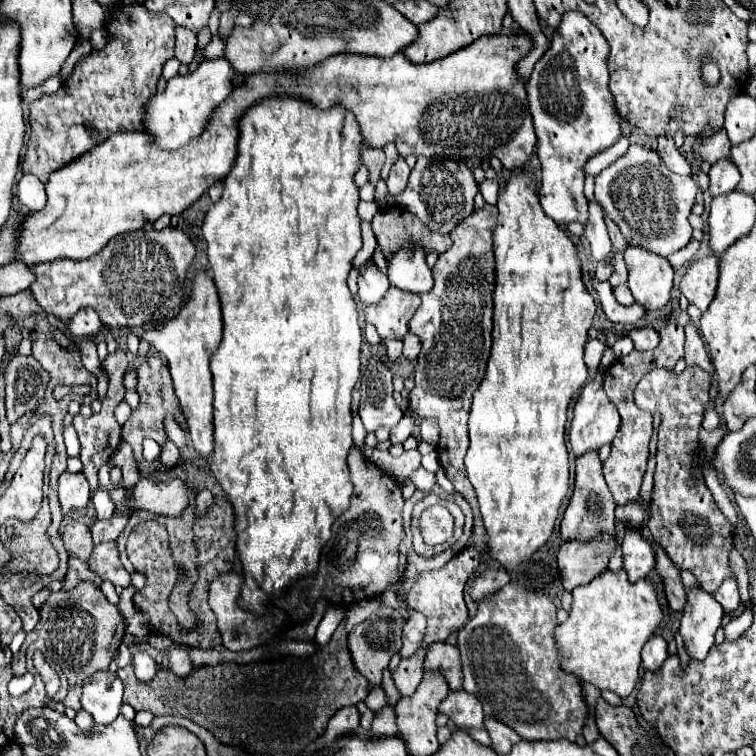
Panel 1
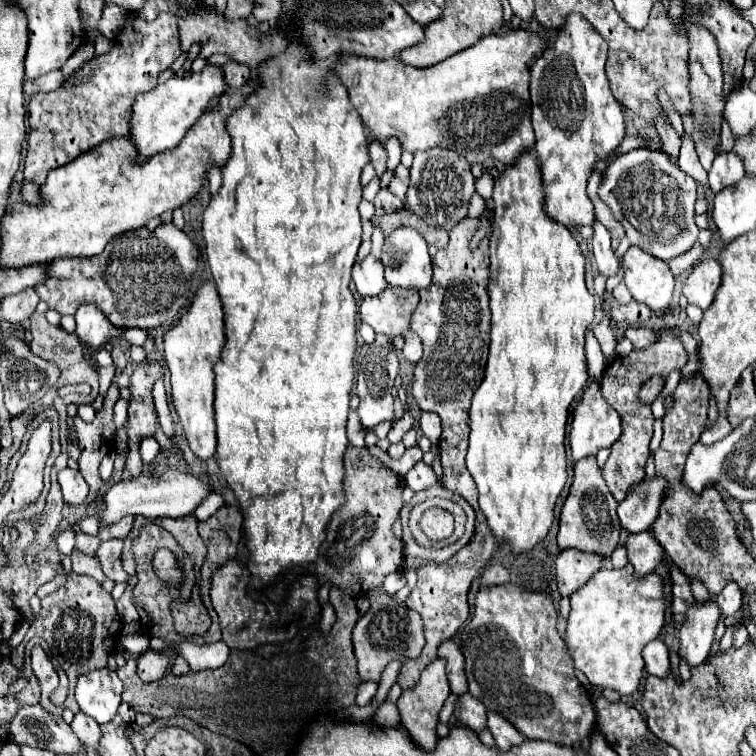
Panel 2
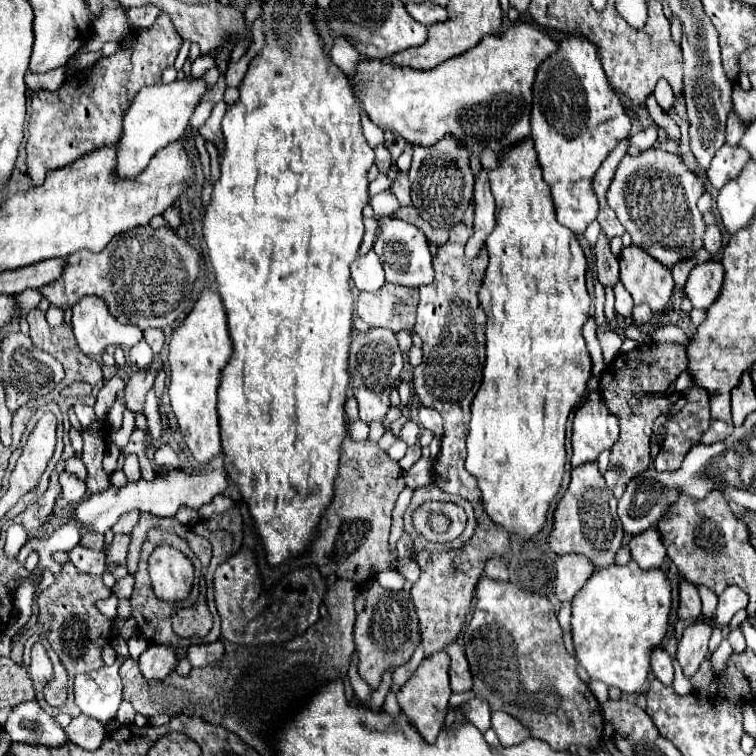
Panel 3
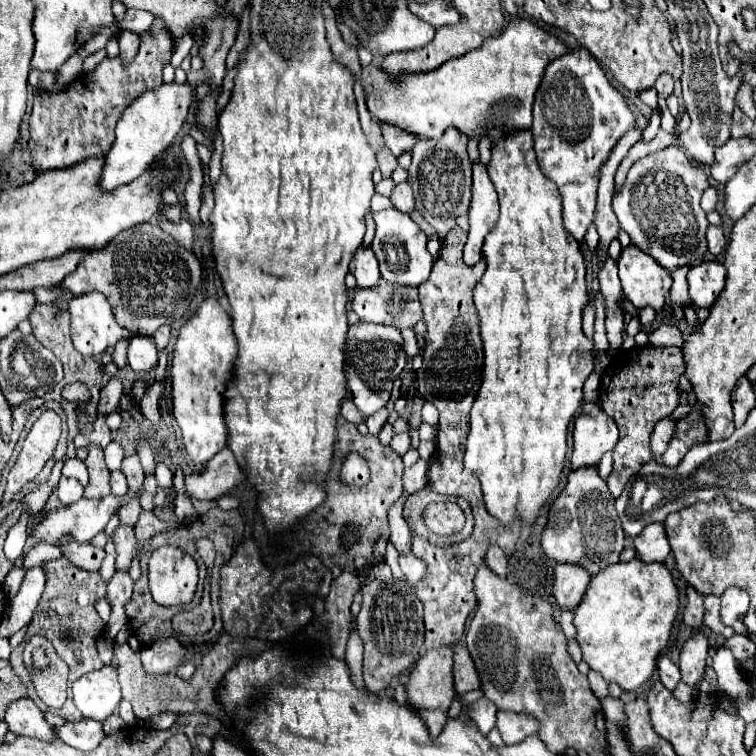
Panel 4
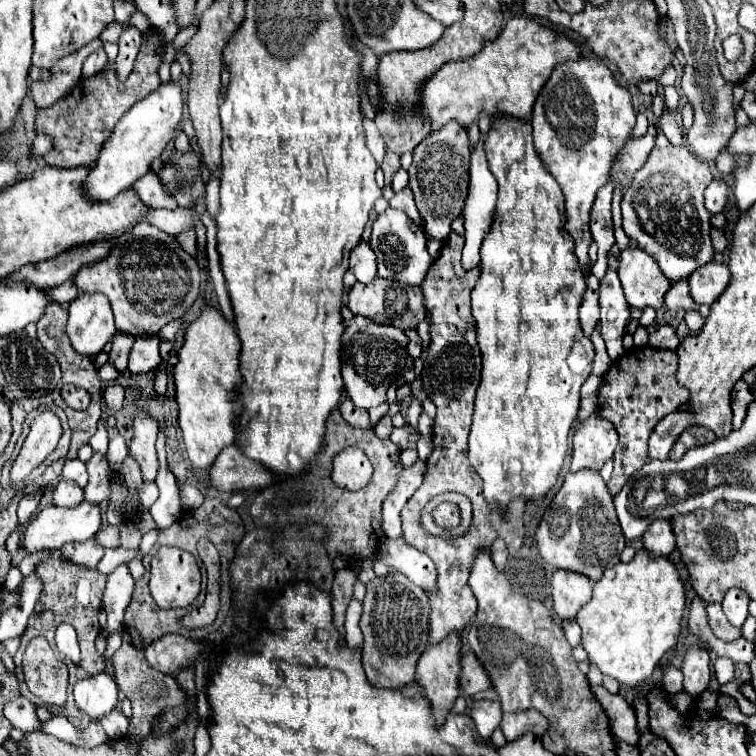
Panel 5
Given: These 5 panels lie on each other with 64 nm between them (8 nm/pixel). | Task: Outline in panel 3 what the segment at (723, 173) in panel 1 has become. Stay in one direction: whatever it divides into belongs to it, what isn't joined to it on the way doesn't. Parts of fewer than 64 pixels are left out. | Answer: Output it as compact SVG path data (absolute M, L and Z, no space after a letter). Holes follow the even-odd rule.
M724 144L716 152L710 168L706 170L706 176L708 176L710 184L720 190L726 182L730 182L736 176L740 176L740 172L746 166L746 162L748 162L748 152L740 152L738 146L736 148L728 148L728 144Z

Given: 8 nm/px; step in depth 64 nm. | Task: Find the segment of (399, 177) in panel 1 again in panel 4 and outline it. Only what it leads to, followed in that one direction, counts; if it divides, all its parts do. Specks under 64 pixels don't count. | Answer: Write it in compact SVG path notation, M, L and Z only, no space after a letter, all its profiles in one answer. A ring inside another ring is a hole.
M408 182L396 184L390 198L392 198L396 210L400 210L400 212L410 212L410 210L414 210L414 196L412 196L412 188L410 188Z

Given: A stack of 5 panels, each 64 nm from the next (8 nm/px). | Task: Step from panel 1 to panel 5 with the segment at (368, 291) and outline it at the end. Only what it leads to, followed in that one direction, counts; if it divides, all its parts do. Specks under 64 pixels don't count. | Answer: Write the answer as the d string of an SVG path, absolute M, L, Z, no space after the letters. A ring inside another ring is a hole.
M360 242L360 244L352 250L352 254L350 254L350 270L354 272L354 276L356 276L358 282L362 282L362 284L370 284L370 282L378 276L376 256L374 256L370 244Z

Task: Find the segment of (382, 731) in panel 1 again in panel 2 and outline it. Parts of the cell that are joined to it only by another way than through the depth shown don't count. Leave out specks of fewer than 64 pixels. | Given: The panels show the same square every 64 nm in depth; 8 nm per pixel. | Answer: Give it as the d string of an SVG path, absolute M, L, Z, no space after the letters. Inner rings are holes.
M382 702L370 722L372 722L374 726L378 726L378 728L392 728L392 726L398 726L398 722L400 722L398 708L396 708L394 704L390 704L390 702Z

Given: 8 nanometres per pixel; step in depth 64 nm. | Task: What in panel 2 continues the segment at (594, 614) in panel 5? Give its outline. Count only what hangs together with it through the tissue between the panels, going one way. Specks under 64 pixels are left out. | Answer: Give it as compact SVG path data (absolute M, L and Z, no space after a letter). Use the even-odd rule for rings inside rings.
M638 532L630 534L626 540L626 552L628 552L628 564L632 564L642 574L654 572L654 568L664 560L664 550L660 544L656 544L656 538L652 532ZM604 566L586 586L578 588L572 596L572 610L566 622L566 648L572 656L574 668L580 670L592 686L612 688L624 696L632 694L642 678L644 660L642 648L658 638L664 626L664 592L662 578L648 574L642 578L632 576L632 568L620 570Z

